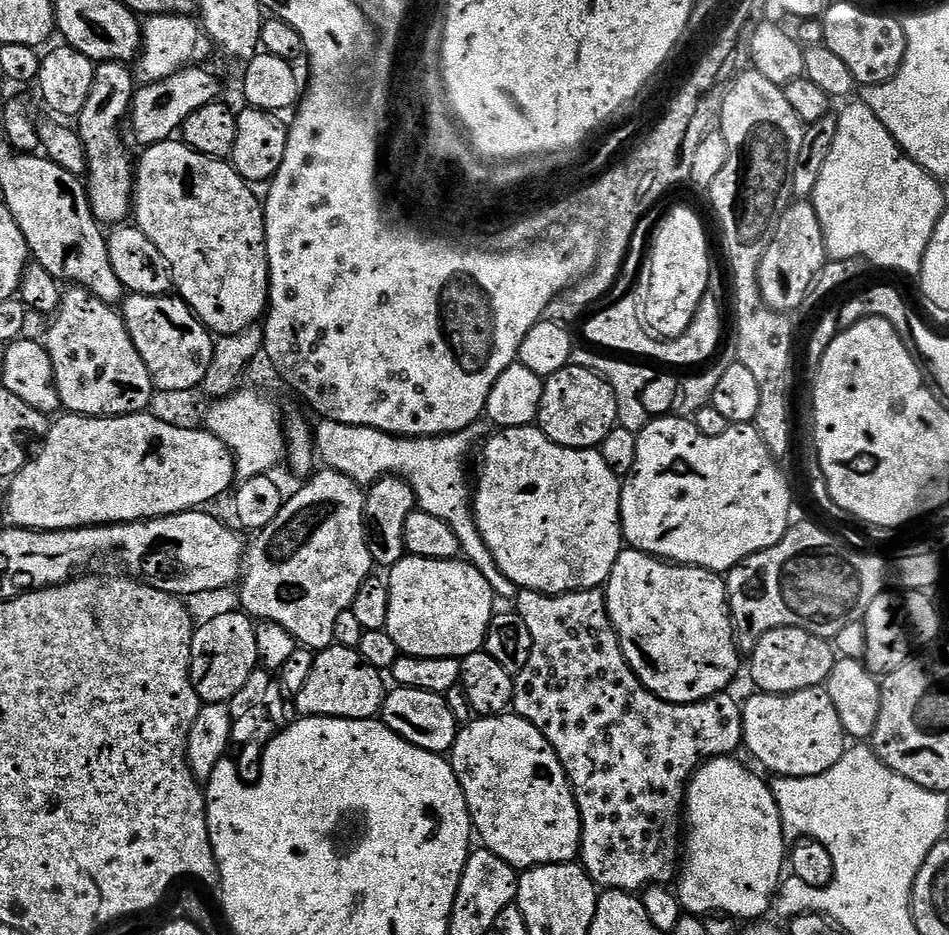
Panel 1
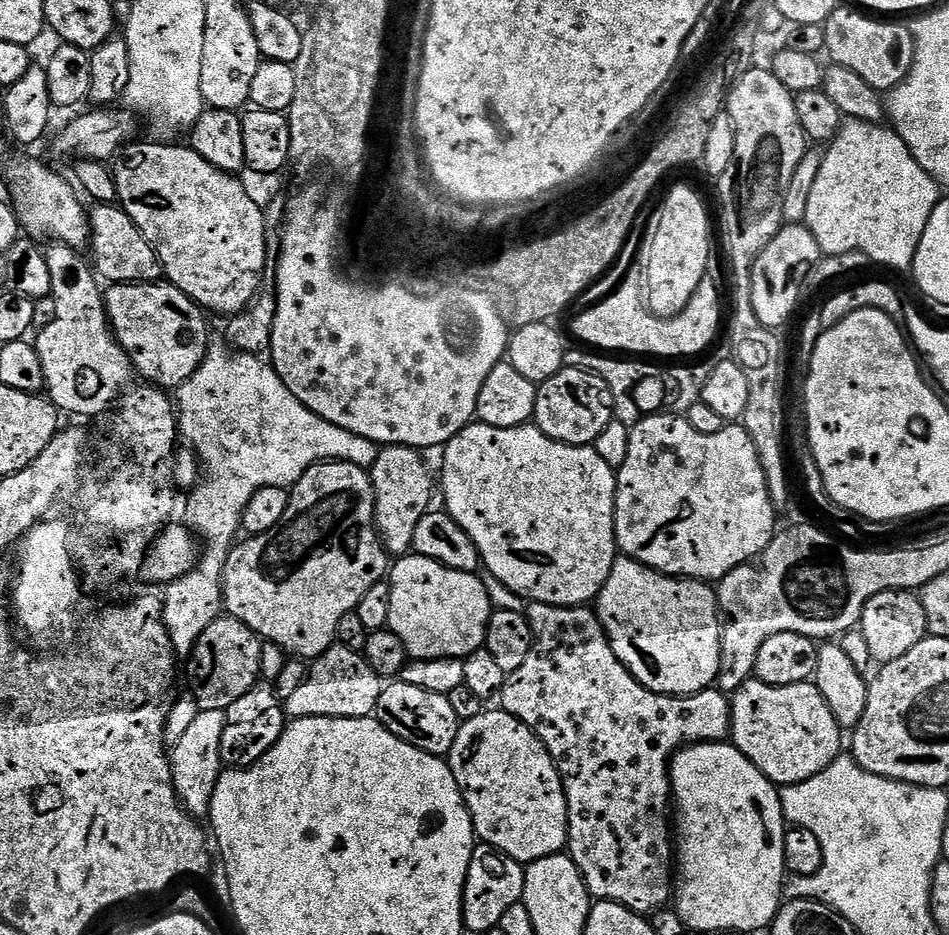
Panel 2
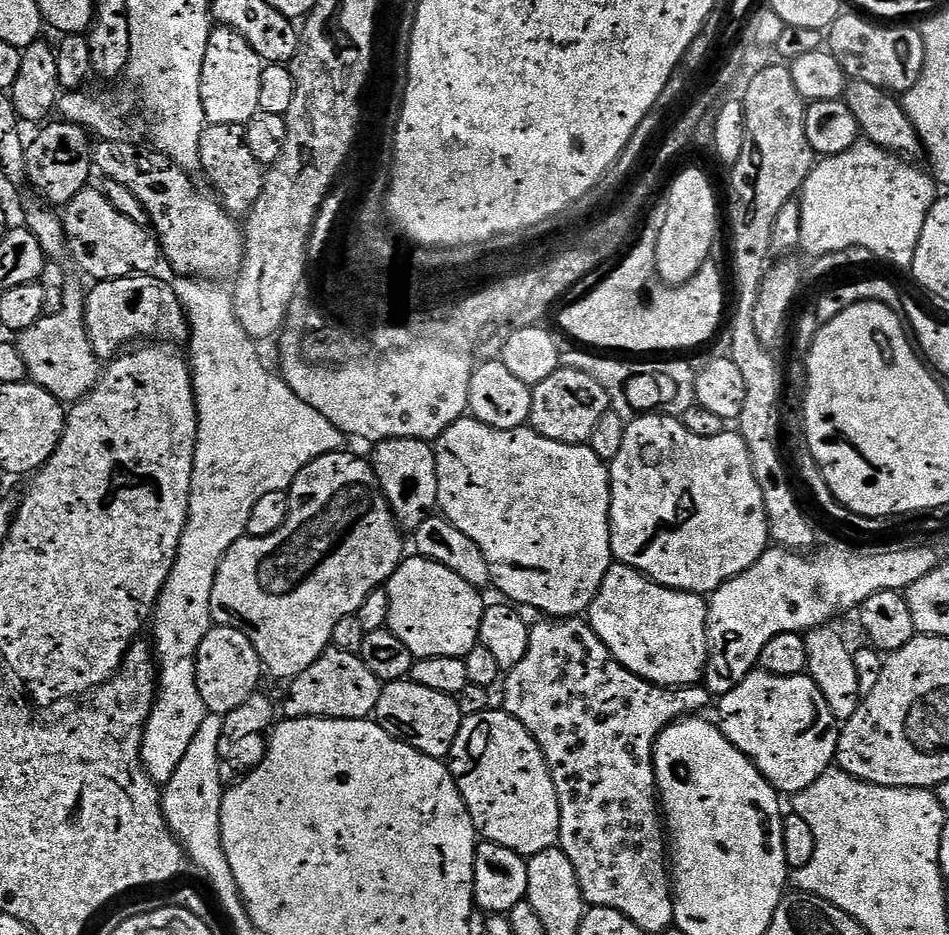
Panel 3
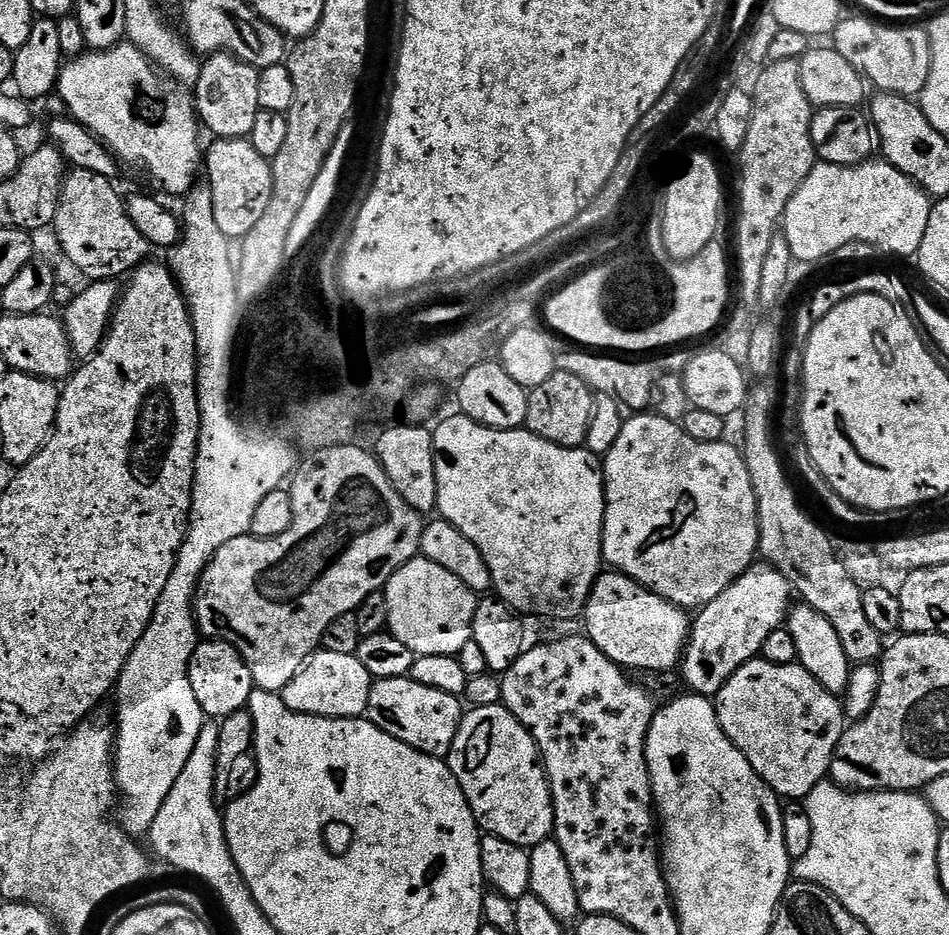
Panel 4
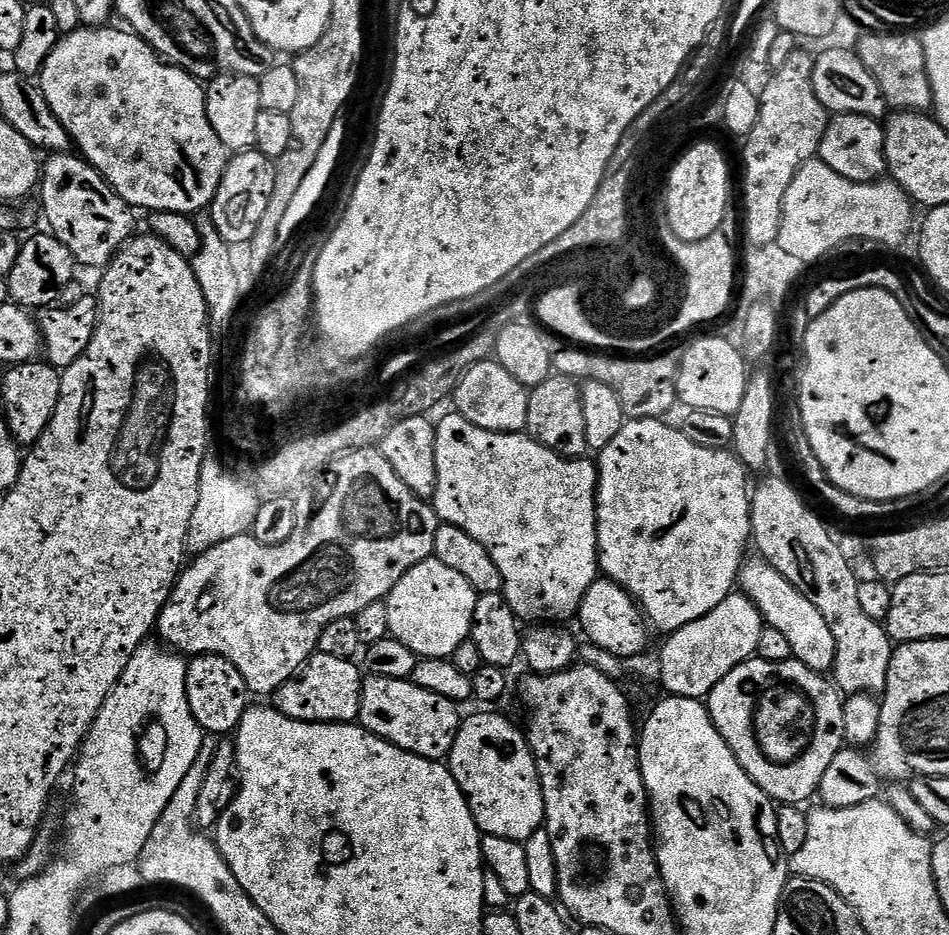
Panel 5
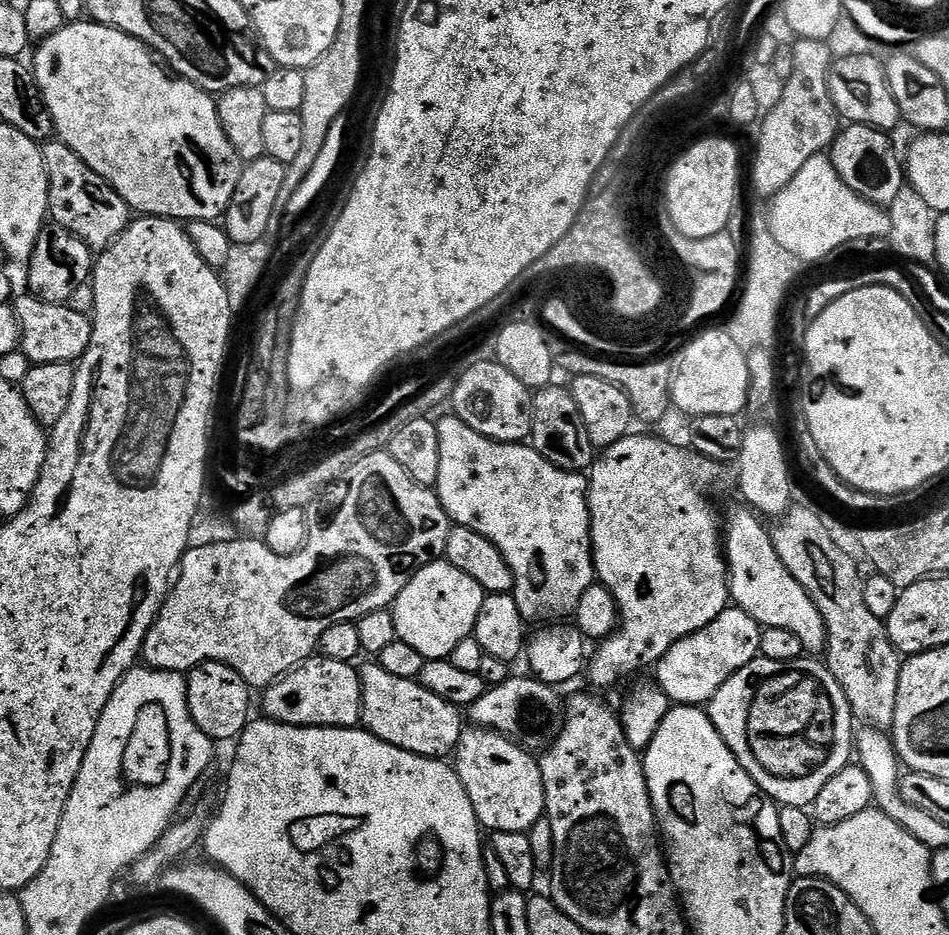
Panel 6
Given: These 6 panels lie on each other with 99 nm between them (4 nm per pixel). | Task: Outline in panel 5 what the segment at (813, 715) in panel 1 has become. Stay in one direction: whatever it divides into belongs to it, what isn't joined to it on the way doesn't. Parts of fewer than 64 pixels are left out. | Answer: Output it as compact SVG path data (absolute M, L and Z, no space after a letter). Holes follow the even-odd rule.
M753 658L739 664L708 697L708 712L712 715L712 724L720 732L721 738L728 743L746 774L773 801L784 806L800 806L817 795L830 762L845 747L846 714L845 697L827 675L810 670L795 658L782 662L770 662Z

